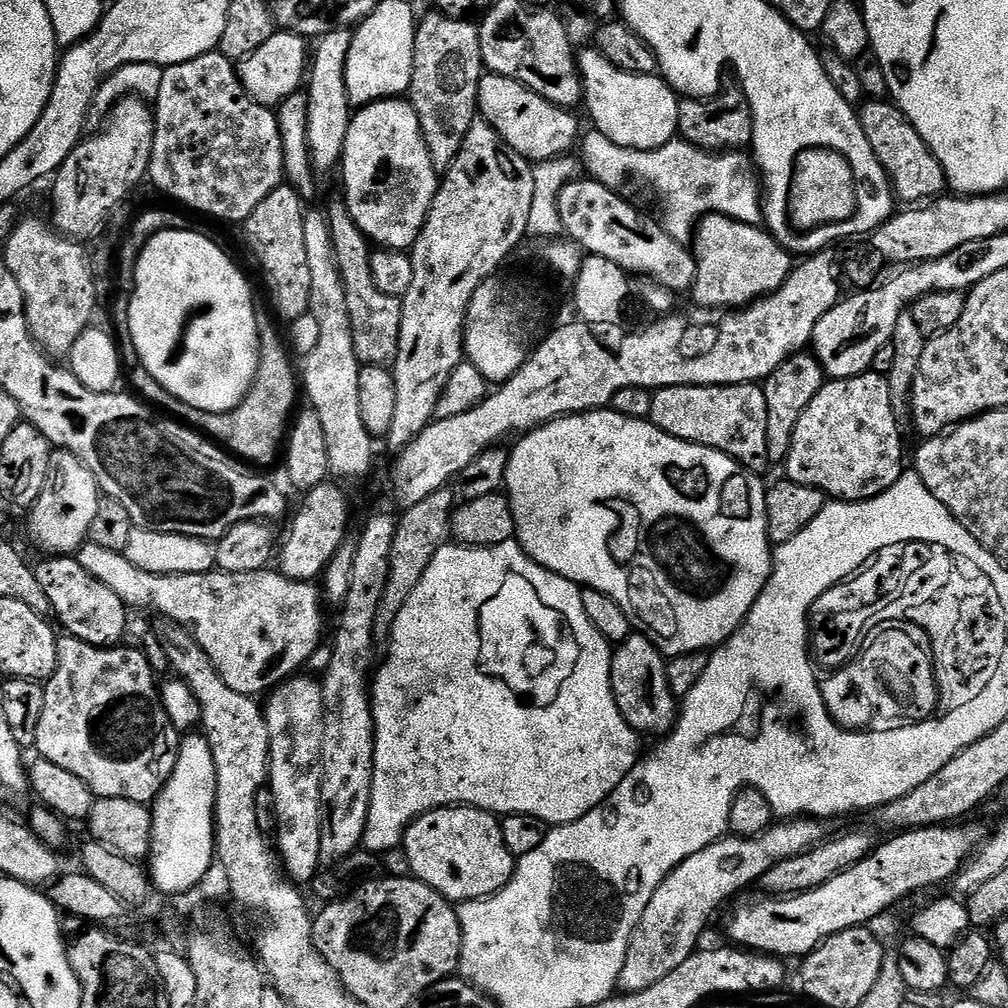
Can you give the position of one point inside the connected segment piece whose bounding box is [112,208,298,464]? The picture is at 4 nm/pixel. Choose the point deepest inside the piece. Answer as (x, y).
(256, 430)

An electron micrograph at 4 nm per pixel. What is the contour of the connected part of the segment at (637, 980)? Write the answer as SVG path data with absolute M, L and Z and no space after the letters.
M788 818L783 822L773 823L760 836L742 837L733 834L725 835L723 838L715 840L706 850L698 850L686 862L682 862L673 872L668 875L654 890L654 898L650 898L650 906L642 914L638 926L632 935L632 941L626 954L626 962L622 966L619 987L625 993L646 990L646 986L654 986L661 978L666 978L686 958L690 958L692 953L697 951L700 935L704 932L704 927L712 920L712 915L727 902L731 896L739 894L743 888L755 885L771 870L778 862L786 862L798 854L806 854L811 848L817 848L824 843L826 833L824 833L825 821L820 818Z

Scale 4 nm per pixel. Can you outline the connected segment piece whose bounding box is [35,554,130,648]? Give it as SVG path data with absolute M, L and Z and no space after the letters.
M62 554L57 558L48 558L45 564L35 565L38 582L42 582L42 590L46 590L46 598L50 598L51 615L60 619L59 627L69 636L76 636L82 642L93 644L99 648L111 648L119 645L128 628L129 609L110 590L110 586L102 586L98 578L86 574L82 566L71 555Z

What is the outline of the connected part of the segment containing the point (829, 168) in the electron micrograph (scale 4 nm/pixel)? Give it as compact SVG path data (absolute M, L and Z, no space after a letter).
M811 148L796 159L788 211L797 231L812 231L827 224L851 220L856 206L856 180L852 167L843 155L832 149Z

